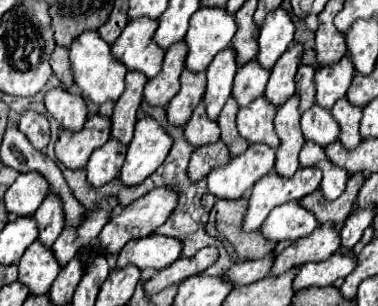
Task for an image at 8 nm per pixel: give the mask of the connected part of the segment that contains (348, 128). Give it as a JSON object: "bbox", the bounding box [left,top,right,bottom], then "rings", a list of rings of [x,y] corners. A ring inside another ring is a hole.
{"bbox":[332,97,362,151],"rings":[[[346,97],[340,99],[334,107],[332,107],[332,117],[336,119],[336,123],[340,125],[340,143],[344,143],[344,149],[352,151],[360,145],[360,119],[362,119],[362,111],[352,107]]]}

